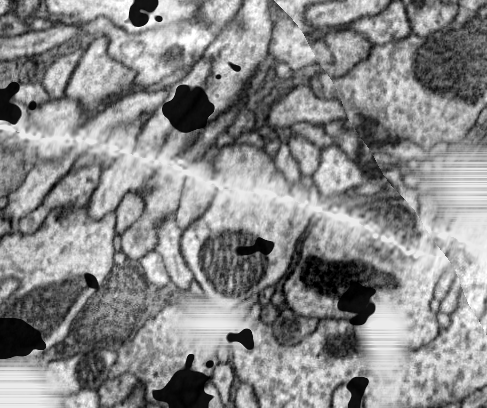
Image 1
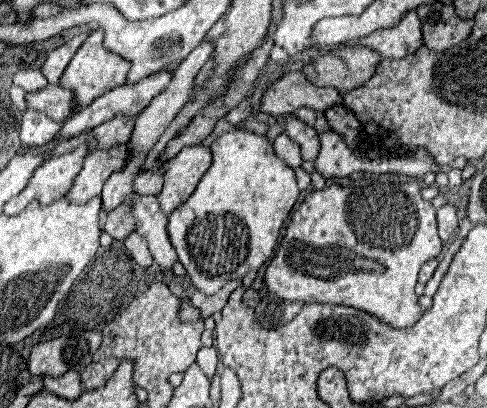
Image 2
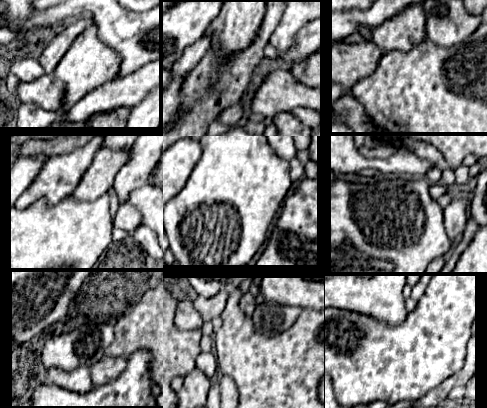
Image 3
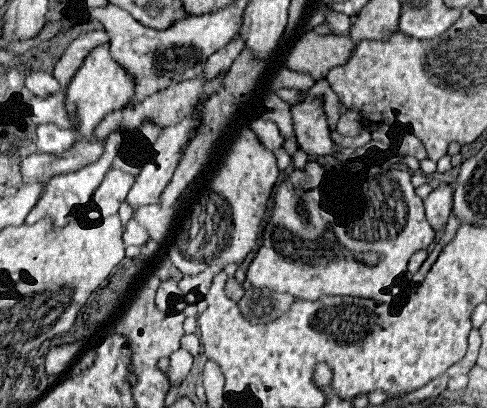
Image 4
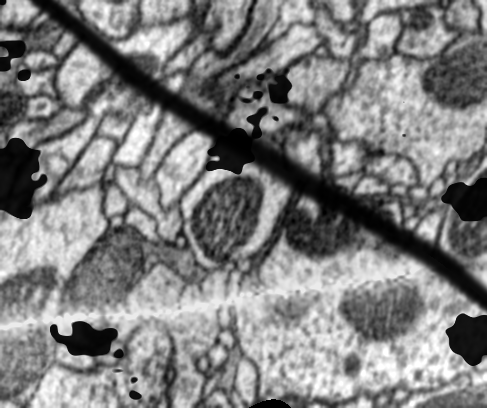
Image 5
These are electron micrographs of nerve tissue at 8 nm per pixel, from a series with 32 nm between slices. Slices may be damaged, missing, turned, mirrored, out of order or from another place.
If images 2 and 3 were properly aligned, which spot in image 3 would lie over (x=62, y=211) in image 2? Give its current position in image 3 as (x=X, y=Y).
(x=72, y=207)

